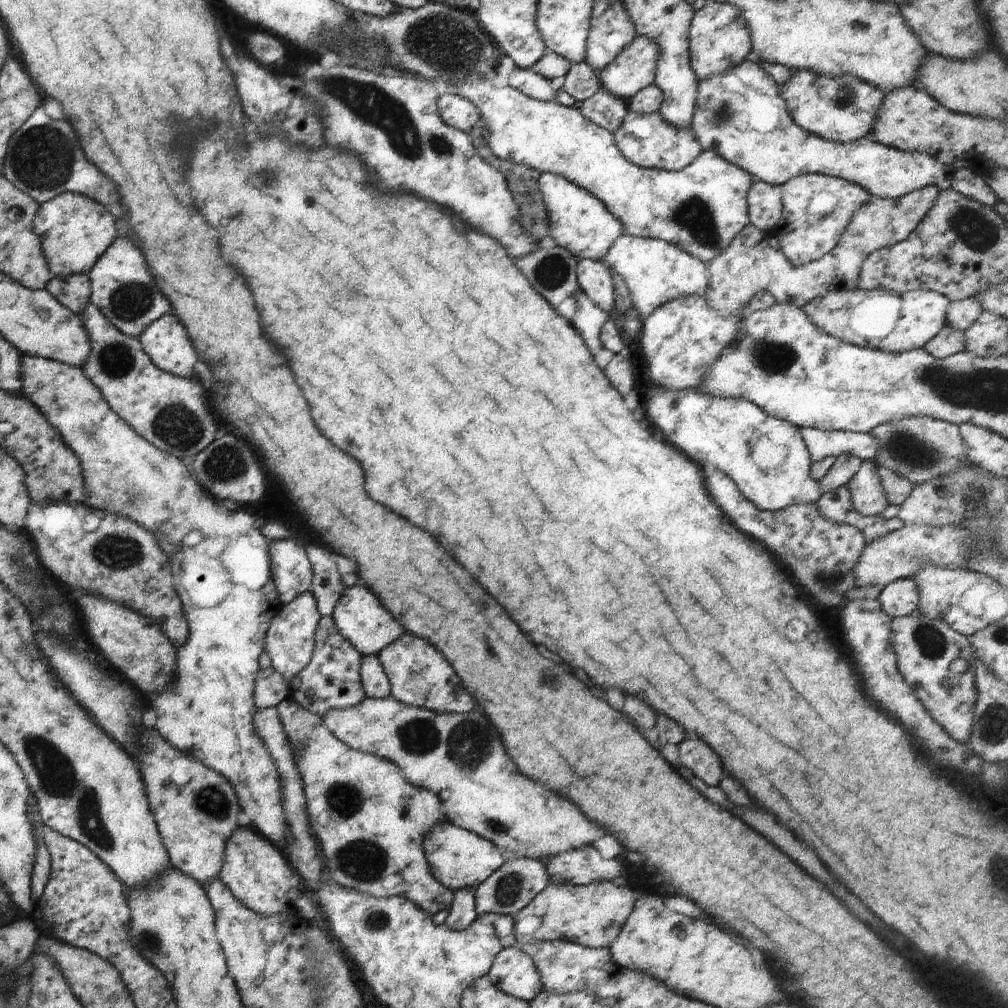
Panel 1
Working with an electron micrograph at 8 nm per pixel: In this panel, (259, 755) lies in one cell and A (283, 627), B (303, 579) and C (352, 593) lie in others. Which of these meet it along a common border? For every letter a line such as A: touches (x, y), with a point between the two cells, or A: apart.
A: touches (266, 628)
B: touches (275, 591)
C: apart

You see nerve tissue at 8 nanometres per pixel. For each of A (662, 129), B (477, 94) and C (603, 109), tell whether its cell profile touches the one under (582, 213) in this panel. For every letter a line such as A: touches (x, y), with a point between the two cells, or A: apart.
A: apart
B: touches (590, 195)
C: apart

